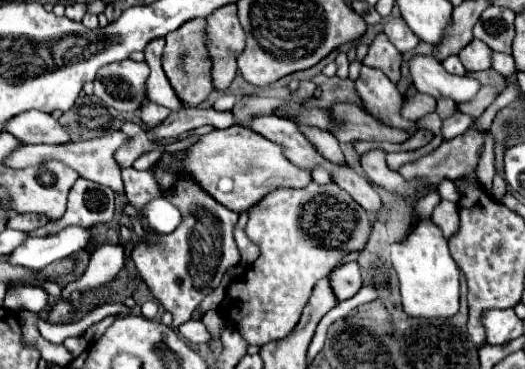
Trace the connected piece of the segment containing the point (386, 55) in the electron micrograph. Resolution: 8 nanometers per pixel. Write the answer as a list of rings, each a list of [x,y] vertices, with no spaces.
[[[380,33],[372,43],[372,47],[368,49],[368,55],[364,57],[364,65],[380,69],[392,83],[398,83],[402,53],[386,39],[386,35]]]

